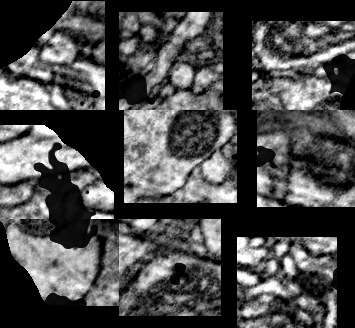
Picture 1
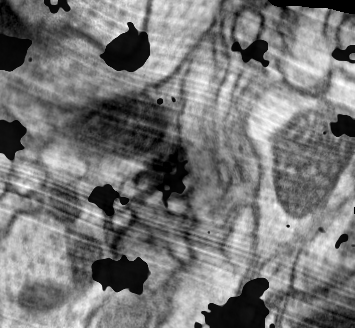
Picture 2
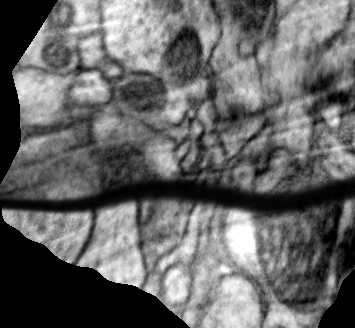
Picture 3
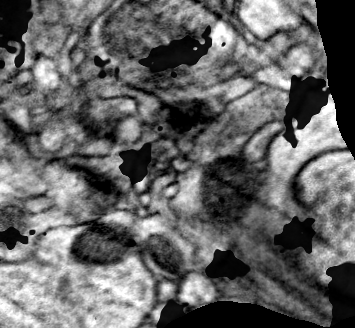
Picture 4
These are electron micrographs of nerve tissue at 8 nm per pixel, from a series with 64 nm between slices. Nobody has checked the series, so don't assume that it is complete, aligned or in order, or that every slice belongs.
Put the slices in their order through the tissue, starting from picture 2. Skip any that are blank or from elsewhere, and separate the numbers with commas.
2, 3, 4, 1

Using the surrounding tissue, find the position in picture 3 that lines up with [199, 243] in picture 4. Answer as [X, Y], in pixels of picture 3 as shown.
[121, 129]

